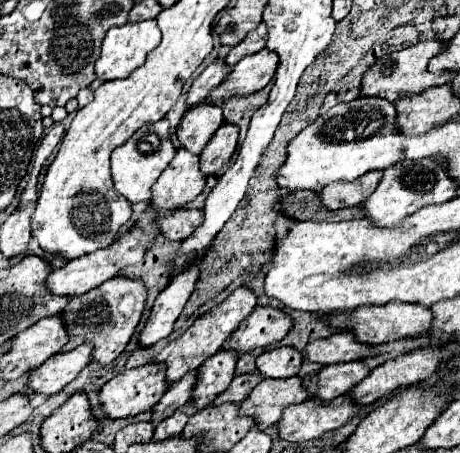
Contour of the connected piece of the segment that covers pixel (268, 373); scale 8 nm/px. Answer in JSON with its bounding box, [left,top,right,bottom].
[257,346,303,378]

